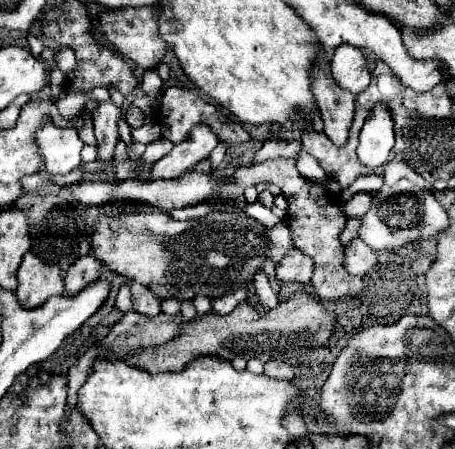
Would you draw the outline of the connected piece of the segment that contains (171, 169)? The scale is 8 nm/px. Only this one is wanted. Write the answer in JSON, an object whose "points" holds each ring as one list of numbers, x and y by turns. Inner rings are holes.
{"points":[[195,126,181,144,177,144,165,158,153,164,153,168,149,170,149,178,151,180,179,178,193,164,205,160,215,146,217,146,215,134,211,134,207,126]]}

